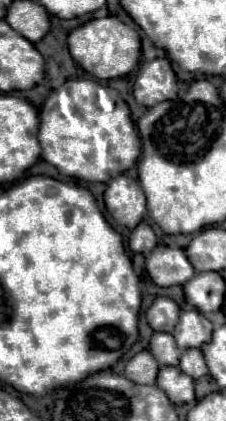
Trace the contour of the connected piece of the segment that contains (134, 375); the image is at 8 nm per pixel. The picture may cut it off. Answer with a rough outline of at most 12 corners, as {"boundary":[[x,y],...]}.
{"boundary":[[144,349],[128,361],[126,377],[156,385],[158,361]]}

